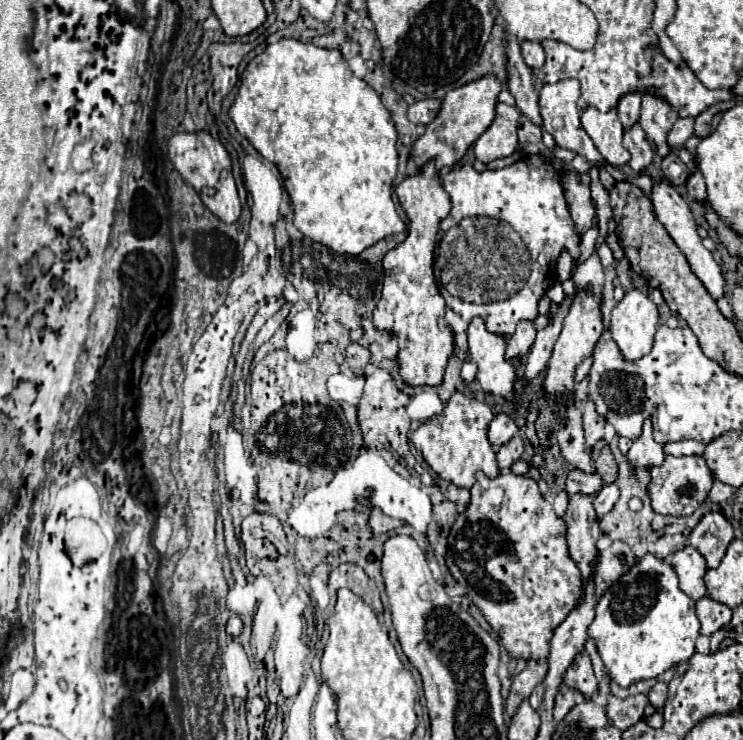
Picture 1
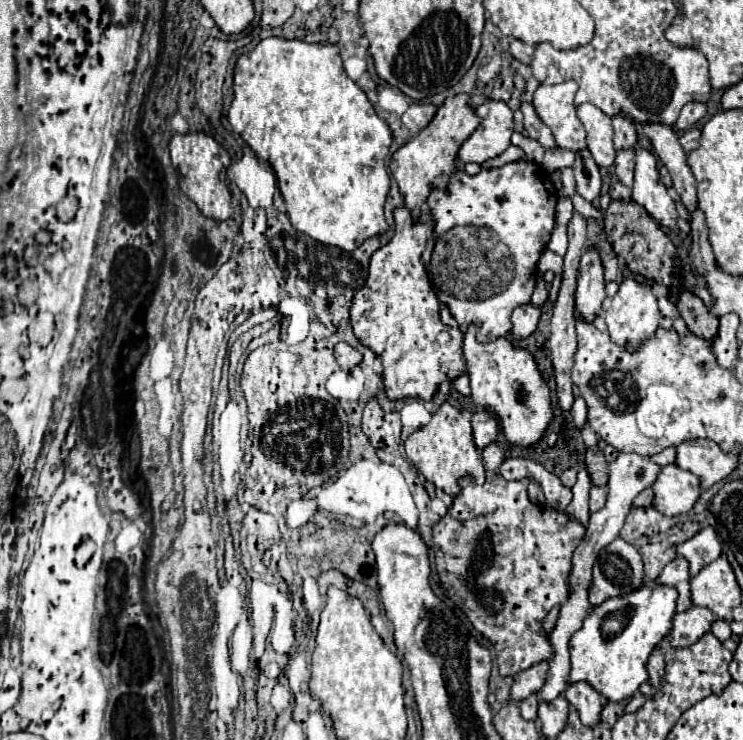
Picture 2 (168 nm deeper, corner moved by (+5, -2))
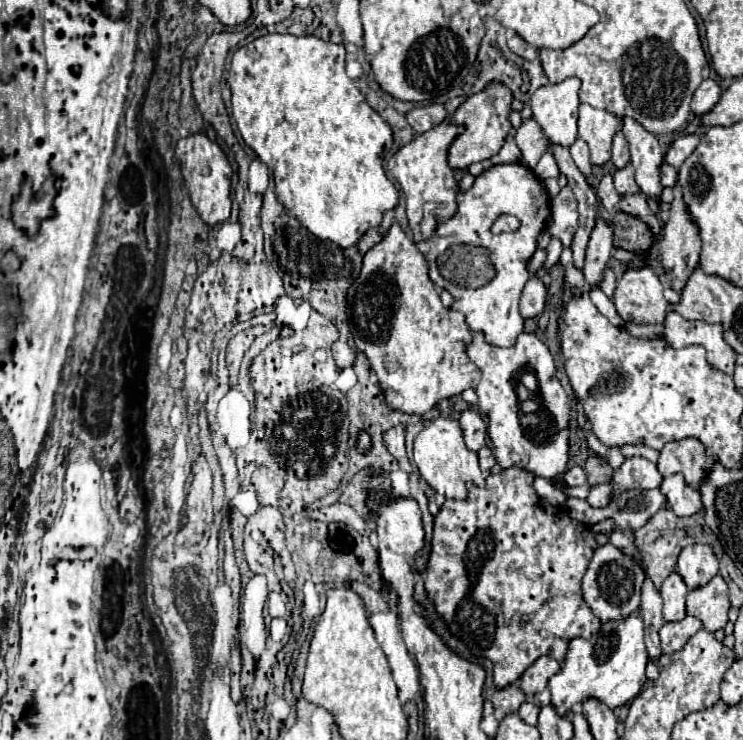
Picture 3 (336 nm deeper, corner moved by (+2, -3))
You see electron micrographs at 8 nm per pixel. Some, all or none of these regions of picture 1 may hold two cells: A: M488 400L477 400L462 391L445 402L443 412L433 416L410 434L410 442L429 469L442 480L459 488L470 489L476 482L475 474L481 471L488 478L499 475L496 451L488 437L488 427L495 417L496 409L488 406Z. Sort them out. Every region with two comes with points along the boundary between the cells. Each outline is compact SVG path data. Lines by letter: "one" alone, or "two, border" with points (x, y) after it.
A: one

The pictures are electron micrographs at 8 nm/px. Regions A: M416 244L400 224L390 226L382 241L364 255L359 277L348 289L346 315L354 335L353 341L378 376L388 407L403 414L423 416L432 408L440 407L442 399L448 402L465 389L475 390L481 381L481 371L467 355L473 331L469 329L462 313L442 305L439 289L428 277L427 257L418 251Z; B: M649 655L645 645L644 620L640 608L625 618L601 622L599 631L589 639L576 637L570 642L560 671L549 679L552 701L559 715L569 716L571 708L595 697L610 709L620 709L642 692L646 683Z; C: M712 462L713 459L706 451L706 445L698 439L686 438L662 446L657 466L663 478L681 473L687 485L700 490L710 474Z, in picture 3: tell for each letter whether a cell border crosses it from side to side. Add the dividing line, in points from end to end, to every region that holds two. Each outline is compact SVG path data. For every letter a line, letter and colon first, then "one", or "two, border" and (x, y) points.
A: one
B: one
C: one

